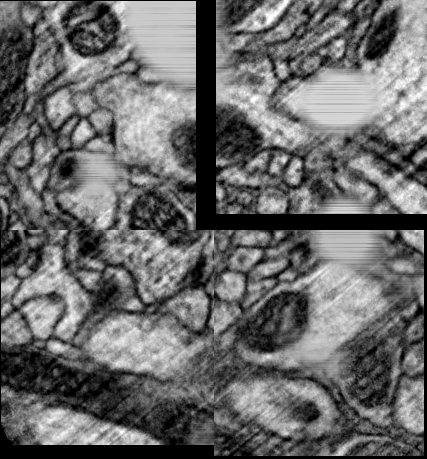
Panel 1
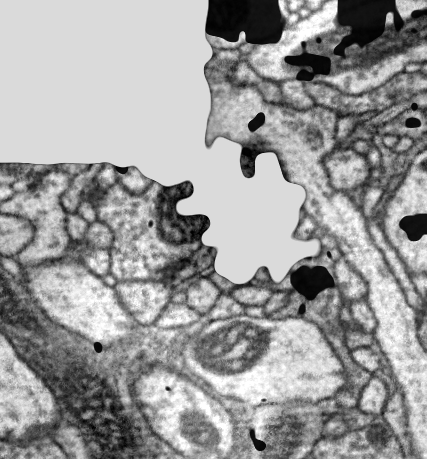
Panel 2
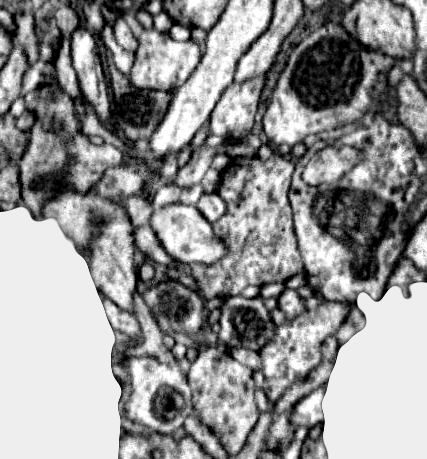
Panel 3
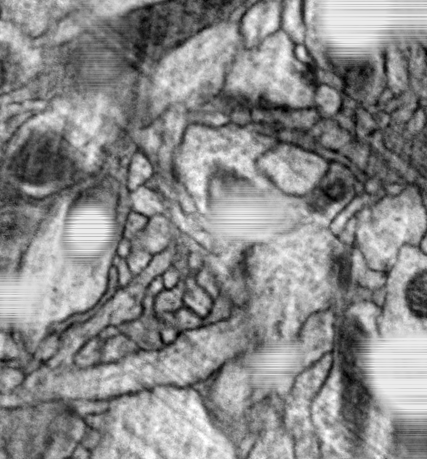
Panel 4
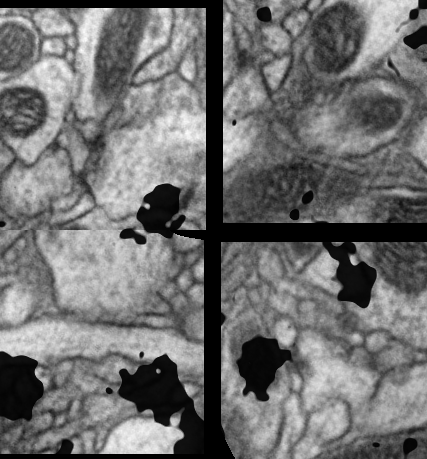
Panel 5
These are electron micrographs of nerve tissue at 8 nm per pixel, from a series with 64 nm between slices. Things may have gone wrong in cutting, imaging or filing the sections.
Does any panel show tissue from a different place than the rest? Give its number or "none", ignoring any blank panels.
3

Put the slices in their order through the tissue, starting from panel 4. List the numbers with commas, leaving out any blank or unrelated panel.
4, 5, 2, 1

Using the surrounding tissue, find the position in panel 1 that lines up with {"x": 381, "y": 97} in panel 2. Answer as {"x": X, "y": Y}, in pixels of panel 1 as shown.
{"x": 297, "y": 16}

